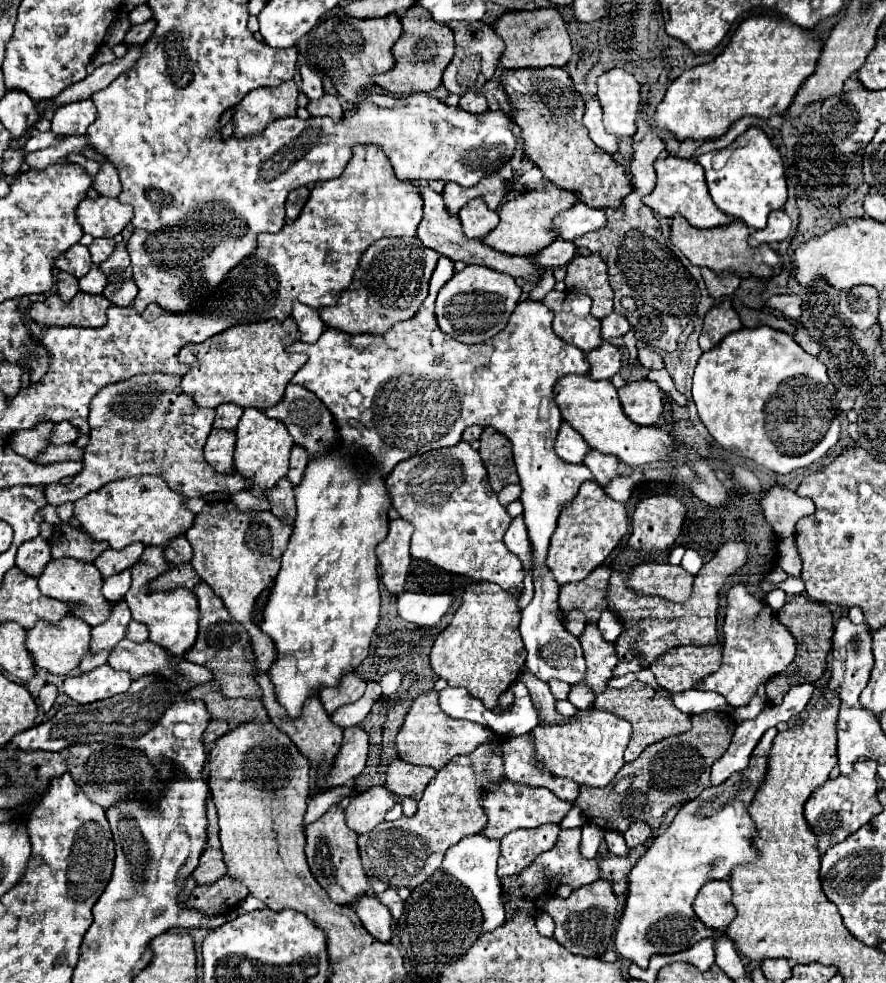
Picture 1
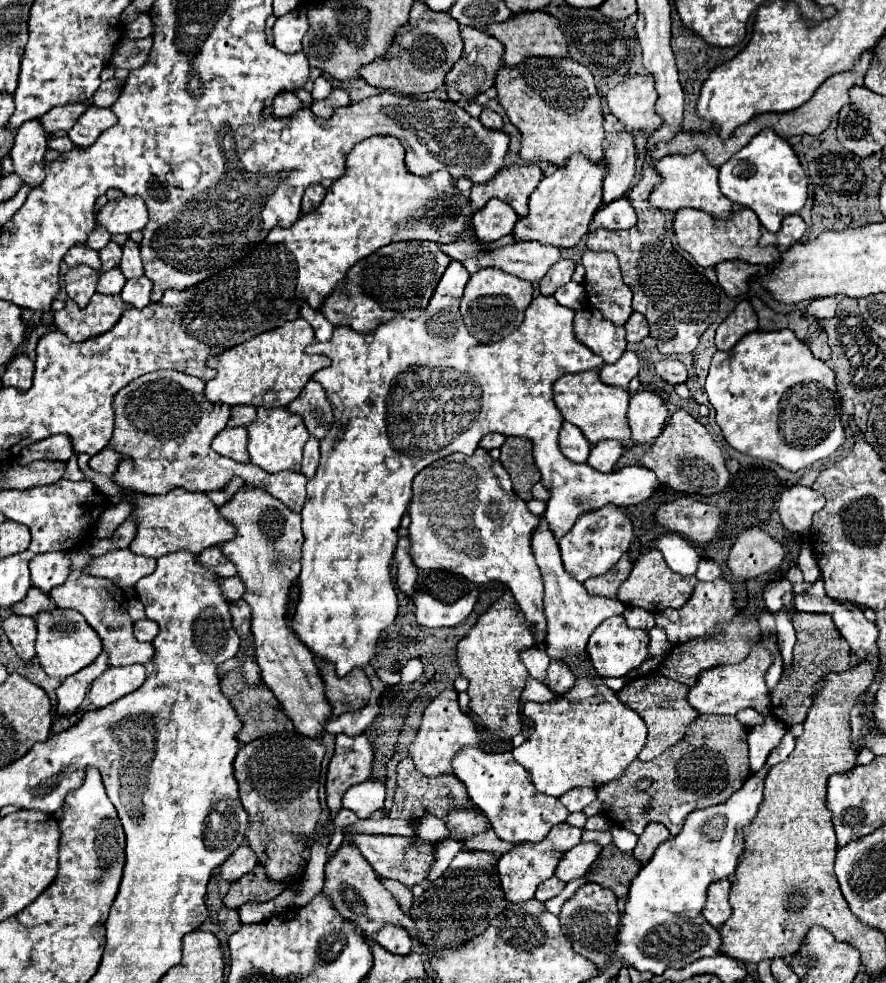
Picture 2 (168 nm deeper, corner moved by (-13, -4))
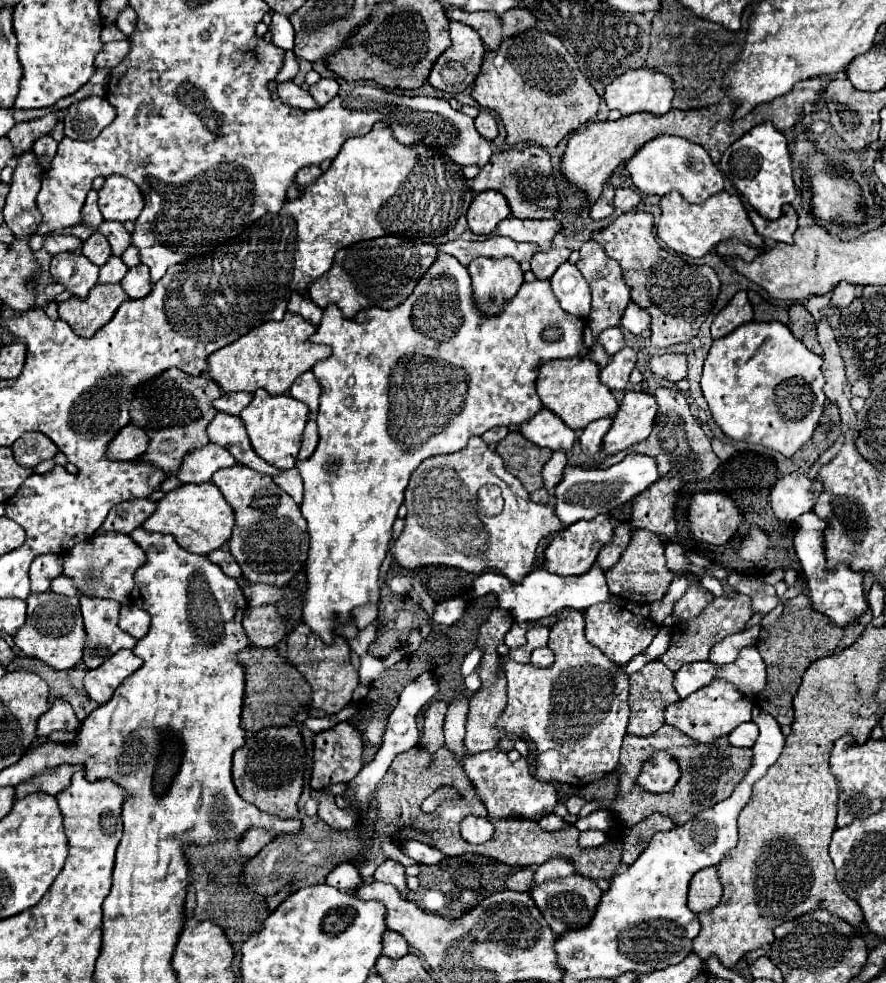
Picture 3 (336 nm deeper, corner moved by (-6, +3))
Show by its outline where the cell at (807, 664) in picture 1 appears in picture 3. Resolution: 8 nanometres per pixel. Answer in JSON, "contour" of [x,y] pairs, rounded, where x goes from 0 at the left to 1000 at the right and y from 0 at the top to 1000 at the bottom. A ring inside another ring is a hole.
{"contour":[[[902,609],[891,611],[891,615],[886,615],[886,620],[884,620],[884,626],[872,636],[859,638],[859,644],[857,644],[854,660],[866,677],[866,697],[859,705],[852,707],[854,719],[859,719],[868,727],[872,727],[881,740],[893,738],[895,736],[893,713],[904,697],[906,685],[924,668],[938,666],[942,662],[942,658],[947,656],[949,648],[951,648],[951,640],[947,640],[936,628],[915,620],[915,613],[911,609],[909,611],[902,611]]]}

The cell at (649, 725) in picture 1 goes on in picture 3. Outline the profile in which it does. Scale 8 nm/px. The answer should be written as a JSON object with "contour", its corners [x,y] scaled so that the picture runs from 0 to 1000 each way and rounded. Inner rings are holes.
{"contour":[[[744,670],[733,672],[723,683],[714,685],[710,695],[710,719],[712,719],[712,729],[710,729],[710,738],[708,738],[708,746],[714,748],[733,748],[739,746],[746,738],[748,738],[748,723],[755,715],[762,715],[766,711],[766,707],[762,705],[760,699],[760,683],[753,681]]]}

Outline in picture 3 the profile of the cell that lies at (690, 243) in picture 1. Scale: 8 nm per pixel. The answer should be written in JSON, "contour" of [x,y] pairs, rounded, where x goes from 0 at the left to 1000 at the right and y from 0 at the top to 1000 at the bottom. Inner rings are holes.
{"contour":[[[821,192],[812,194],[802,202],[793,204],[789,209],[775,207],[769,200],[769,196],[753,196],[746,200],[744,211],[746,211],[746,221],[744,221],[744,229],[742,229],[742,239],[755,253],[760,253],[769,259],[793,261],[812,245],[818,245],[825,241],[832,241],[848,251],[862,252],[862,243],[854,239],[841,211],[836,209],[834,200],[827,194],[821,194]]]}

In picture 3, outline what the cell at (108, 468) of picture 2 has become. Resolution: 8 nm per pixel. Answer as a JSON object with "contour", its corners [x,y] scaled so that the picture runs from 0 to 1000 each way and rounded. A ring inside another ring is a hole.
{"contour":[[[146,430],[125,449],[125,453],[121,457],[121,463],[125,467],[134,467],[134,469],[150,469],[150,467],[159,465],[166,459],[166,453],[168,453],[166,440],[161,440],[161,436],[157,436],[155,432]]]}

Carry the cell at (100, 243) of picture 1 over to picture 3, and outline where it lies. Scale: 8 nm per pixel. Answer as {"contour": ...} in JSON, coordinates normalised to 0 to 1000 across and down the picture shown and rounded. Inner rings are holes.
{"contour":[[[105,237],[94,249],[91,249],[91,255],[94,259],[105,266],[107,270],[119,270],[119,266],[125,261],[125,251],[123,251],[123,245],[114,239],[114,237]]]}

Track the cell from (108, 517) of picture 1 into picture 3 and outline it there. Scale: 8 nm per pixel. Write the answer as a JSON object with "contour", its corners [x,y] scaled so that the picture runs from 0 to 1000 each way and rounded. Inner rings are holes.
{"contour":[[[227,491],[227,493],[207,493],[202,497],[195,497],[188,502],[179,512],[177,520],[164,530],[164,540],[177,540],[177,542],[191,542],[198,546],[198,550],[222,565],[234,565],[243,558],[249,558],[263,540],[265,524],[261,514],[254,510],[249,499],[240,491]]]}

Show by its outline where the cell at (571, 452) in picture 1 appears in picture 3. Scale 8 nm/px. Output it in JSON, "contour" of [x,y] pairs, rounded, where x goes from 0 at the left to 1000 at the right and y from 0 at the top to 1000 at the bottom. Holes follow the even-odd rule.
{"contour":[[[611,416],[597,428],[584,434],[593,447],[599,447],[608,455],[620,455],[622,459],[644,459],[649,451],[649,438],[642,436],[626,420]]]}

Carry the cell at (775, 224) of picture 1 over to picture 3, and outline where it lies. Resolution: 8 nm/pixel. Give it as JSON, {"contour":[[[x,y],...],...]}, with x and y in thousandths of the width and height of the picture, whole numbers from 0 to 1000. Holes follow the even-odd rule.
{"contour":[[[893,209],[884,211],[884,219],[877,225],[868,225],[859,221],[854,215],[845,215],[845,221],[859,241],[868,241],[872,245],[895,247],[895,237],[900,235],[900,217]]]}

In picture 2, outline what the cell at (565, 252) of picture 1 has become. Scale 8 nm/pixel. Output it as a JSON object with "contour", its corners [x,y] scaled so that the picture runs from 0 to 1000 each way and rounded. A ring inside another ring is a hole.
{"contour":[[[587,246],[564,252],[549,250],[537,262],[528,262],[521,269],[530,279],[542,273],[564,273],[573,279],[587,281],[596,287],[609,287],[614,279],[634,262],[634,254],[628,250],[616,250],[609,246]]]}

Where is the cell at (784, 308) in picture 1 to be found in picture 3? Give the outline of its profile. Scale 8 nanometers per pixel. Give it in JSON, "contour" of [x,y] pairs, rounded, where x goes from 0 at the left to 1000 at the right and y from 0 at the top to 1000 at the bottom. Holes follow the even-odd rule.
{"contour":[[[947,288],[940,294],[940,298],[938,298],[938,312],[945,312],[945,314],[956,312],[965,302],[970,302],[970,296],[967,296],[965,290],[960,290],[960,288]]]}

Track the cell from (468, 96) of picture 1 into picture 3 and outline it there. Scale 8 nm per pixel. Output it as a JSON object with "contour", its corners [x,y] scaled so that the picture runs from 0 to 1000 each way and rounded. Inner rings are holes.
{"contour":[[[543,113],[541,115],[541,119],[536,121],[536,129],[538,129],[541,137],[547,139],[550,143],[556,143],[561,139],[561,135],[563,135],[561,133],[561,125],[559,125],[559,119],[552,117],[550,113]]]}

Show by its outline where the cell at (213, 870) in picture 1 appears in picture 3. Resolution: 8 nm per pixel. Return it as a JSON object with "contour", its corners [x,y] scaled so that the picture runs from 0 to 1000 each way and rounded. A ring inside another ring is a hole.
{"contour":[[[281,843],[270,858],[270,866],[277,872],[288,872],[306,854],[310,854],[310,849],[301,847],[301,843]]]}

